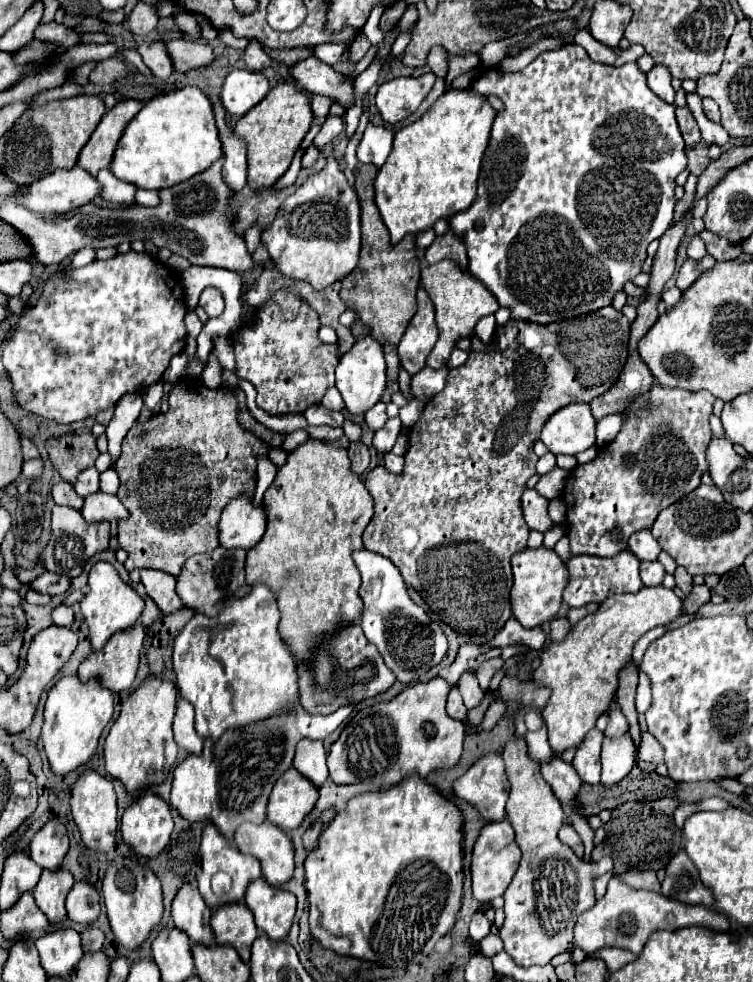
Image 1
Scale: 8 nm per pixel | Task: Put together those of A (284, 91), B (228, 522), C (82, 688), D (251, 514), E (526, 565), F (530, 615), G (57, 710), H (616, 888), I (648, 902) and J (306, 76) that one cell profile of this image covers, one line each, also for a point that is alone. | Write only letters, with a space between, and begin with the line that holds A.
A
B D
C G
E F
H I
J

